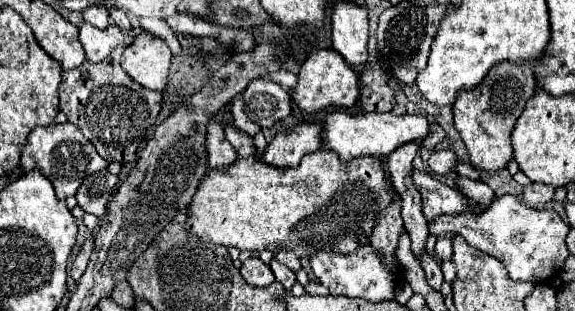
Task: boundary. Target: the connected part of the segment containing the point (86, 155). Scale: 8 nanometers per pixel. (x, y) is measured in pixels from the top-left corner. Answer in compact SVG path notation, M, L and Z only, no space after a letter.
M66 122L66 124L50 124L50 126L36 126L24 144L22 156L20 156L20 168L22 172L32 172L34 168L40 170L54 186L56 198L68 198L74 196L78 186L88 178L90 174L104 170L108 162L98 156L96 148L82 136L82 132Z

